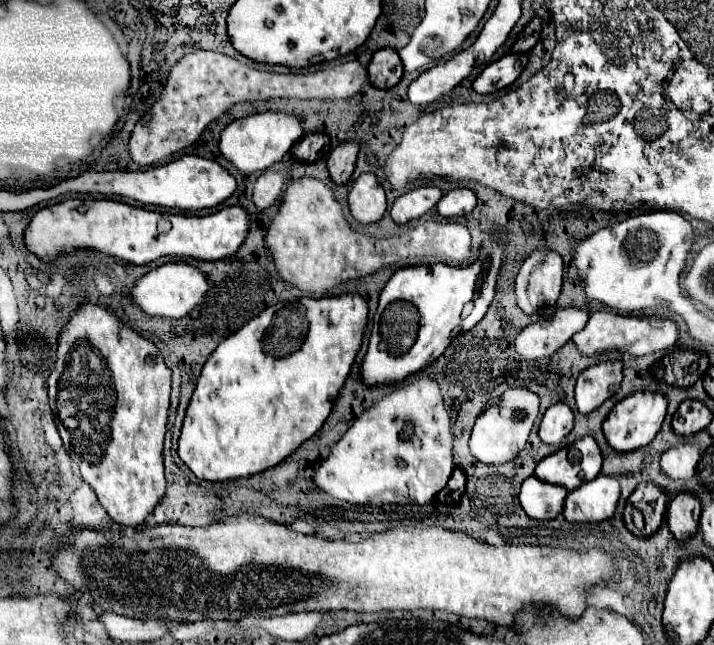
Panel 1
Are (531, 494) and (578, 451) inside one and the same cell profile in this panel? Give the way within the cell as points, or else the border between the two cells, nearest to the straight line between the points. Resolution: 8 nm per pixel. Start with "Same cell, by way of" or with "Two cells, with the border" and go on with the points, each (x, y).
Two cells, with the border (534, 475), (537, 478), (544, 480), (545, 482), (550, 482), (551, 484), (562, 486), (566, 491), (568, 491)

